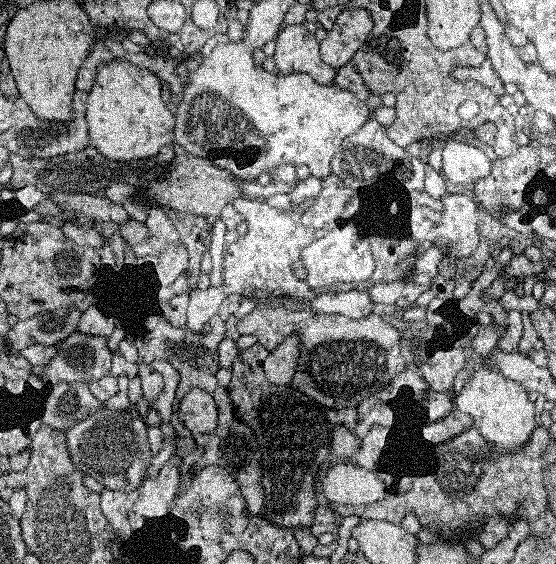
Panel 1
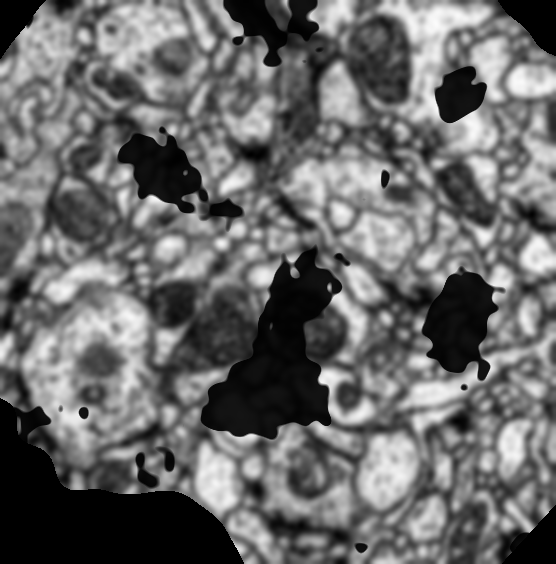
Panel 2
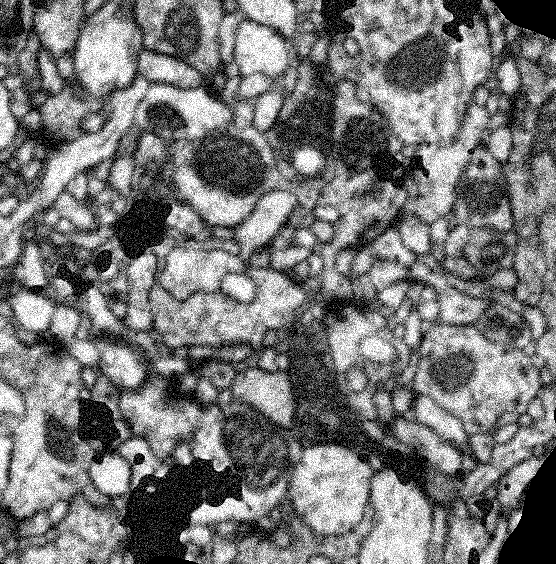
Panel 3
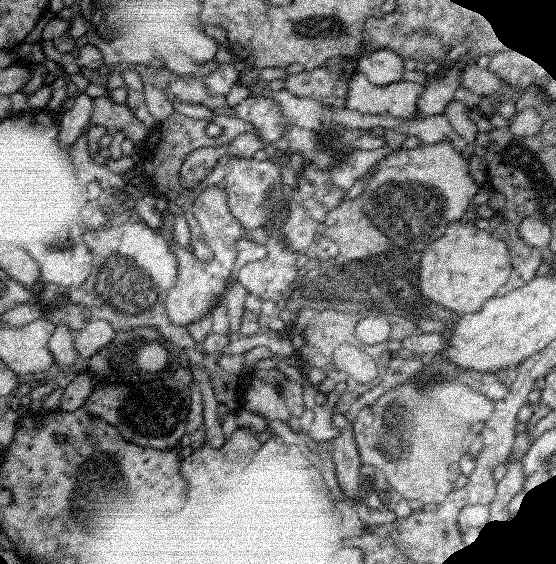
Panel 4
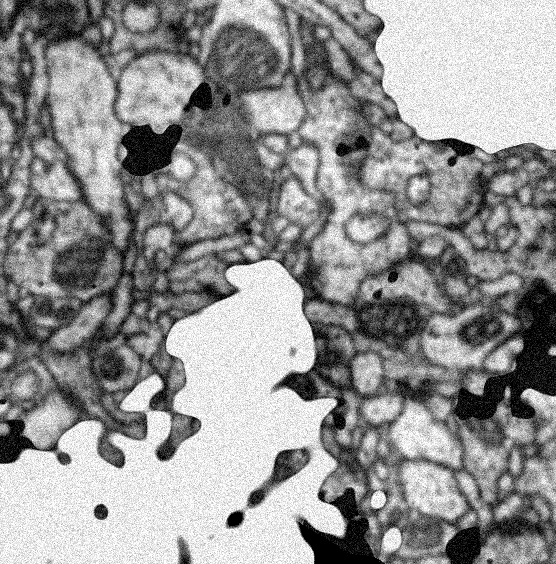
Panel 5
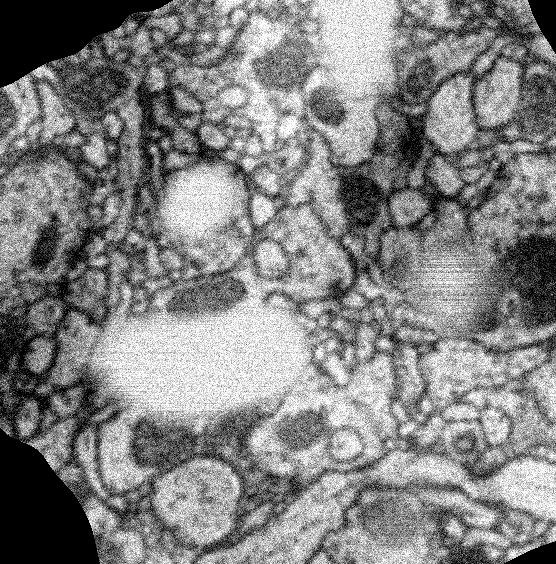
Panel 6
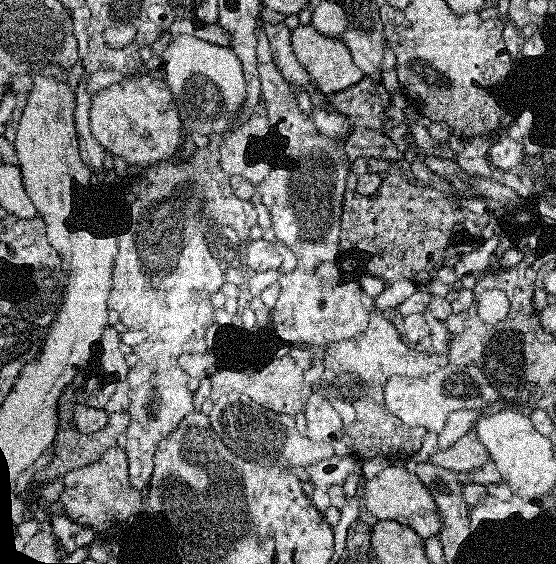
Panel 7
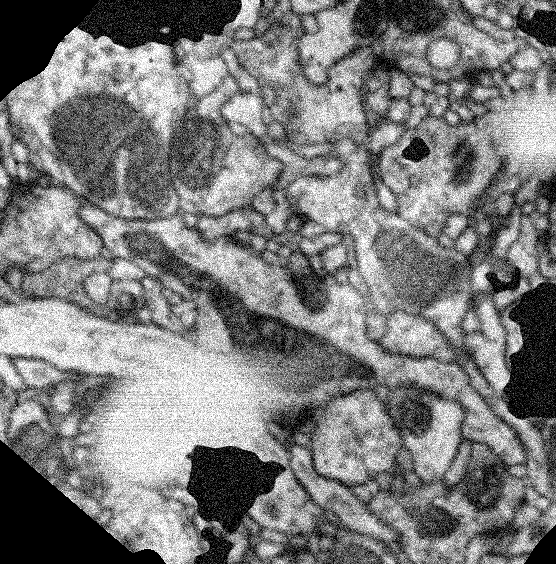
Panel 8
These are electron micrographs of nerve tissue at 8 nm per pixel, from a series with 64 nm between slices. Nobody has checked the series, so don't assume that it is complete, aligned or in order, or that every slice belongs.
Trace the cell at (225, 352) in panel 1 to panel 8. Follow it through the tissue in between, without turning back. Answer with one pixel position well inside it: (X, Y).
(264, 204)

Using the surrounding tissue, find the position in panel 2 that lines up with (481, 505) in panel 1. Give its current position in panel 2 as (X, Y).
(312, 513)

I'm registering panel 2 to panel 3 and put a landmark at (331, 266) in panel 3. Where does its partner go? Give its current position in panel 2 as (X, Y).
(246, 201)

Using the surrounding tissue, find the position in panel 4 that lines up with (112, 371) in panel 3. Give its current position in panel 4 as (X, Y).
(283, 103)

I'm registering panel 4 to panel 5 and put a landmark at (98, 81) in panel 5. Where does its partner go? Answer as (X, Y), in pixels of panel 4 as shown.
(513, 305)

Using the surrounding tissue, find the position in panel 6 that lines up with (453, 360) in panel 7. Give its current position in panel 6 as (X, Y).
(302, 112)

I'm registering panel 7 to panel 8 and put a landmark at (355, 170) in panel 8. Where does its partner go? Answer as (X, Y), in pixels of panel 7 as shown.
(346, 298)

